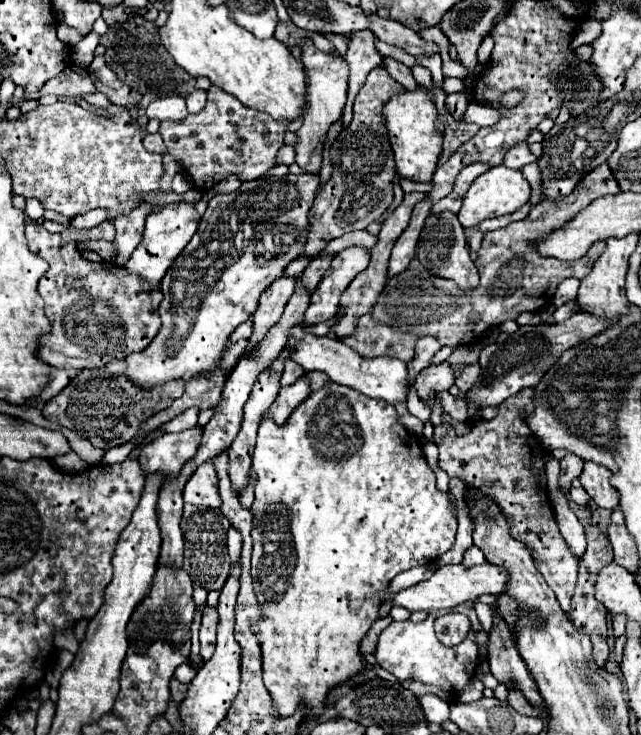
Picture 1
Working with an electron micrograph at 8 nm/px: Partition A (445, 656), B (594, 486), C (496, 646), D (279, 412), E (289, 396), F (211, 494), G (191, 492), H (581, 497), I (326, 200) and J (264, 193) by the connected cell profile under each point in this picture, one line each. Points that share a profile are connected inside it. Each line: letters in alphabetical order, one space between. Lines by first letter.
A
B
C
D E
F G
H
I
J

